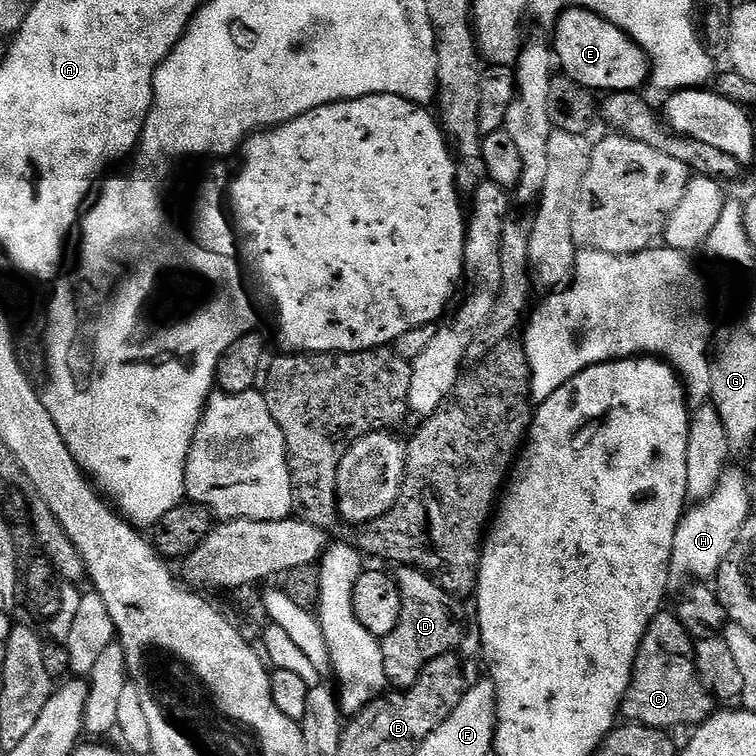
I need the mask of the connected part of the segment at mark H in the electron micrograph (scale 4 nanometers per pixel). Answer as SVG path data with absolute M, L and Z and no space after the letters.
M734 468L725 469L714 494L708 500L699 501L689 507L680 520L678 530L674 534L674 546L668 571L673 585L685 582L708 582L715 577L726 554L734 546L744 523L748 521L748 490L750 484L747 475Z

